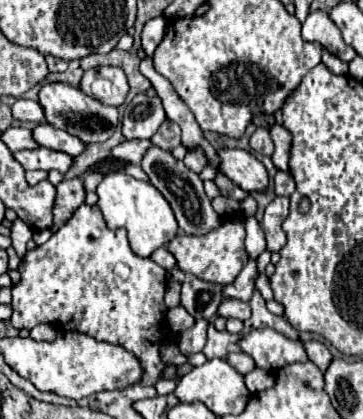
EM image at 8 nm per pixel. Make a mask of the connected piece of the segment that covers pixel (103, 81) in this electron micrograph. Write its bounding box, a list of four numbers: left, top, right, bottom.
[79,66,129,106]

